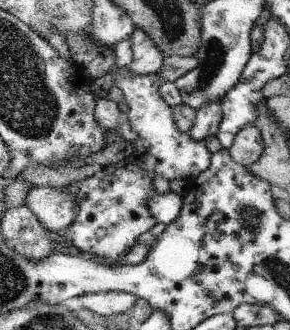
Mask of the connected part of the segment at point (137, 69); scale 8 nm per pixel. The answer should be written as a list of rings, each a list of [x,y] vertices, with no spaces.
[[[134,29],[129,39],[132,58],[127,64],[128,75],[156,74],[162,66],[164,55],[155,47],[151,38],[140,29]]]

